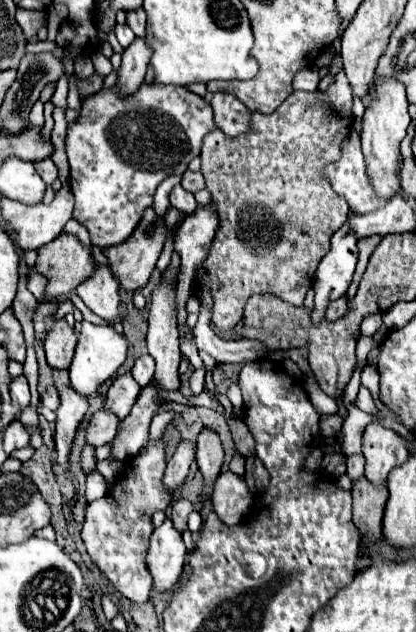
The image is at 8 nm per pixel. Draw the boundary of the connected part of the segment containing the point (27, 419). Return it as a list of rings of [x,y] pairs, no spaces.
[[[27,407],[21,412],[19,417],[20,422],[25,426],[36,427],[38,426],[38,412],[36,407]]]

